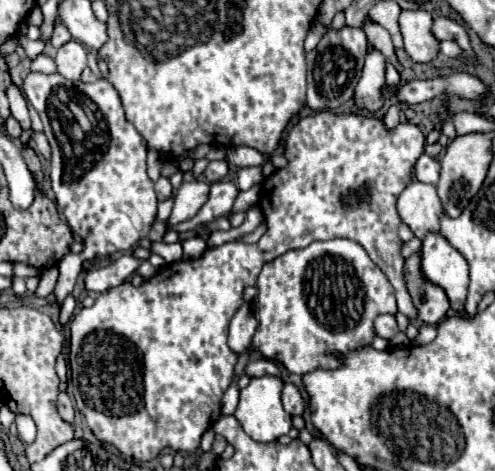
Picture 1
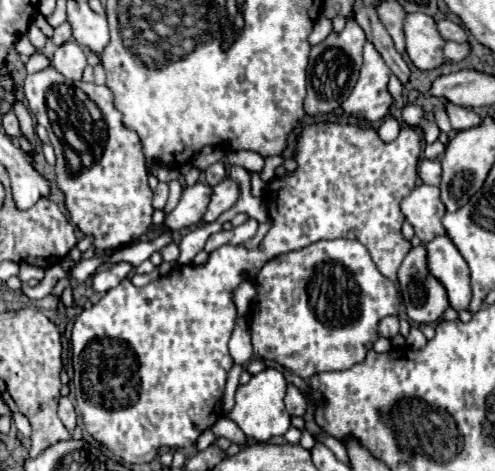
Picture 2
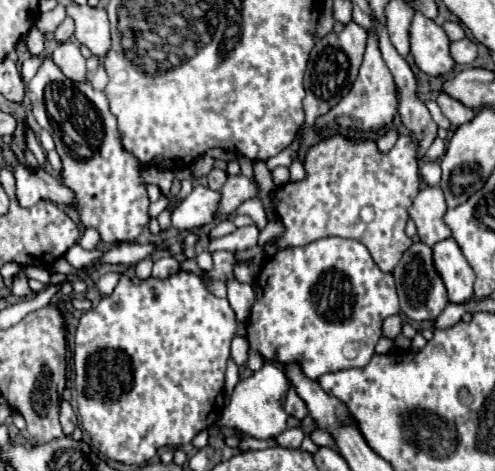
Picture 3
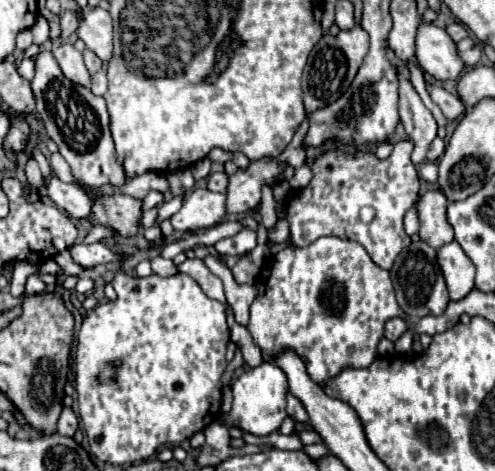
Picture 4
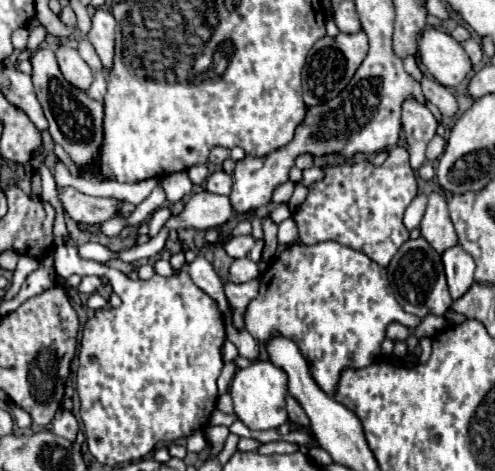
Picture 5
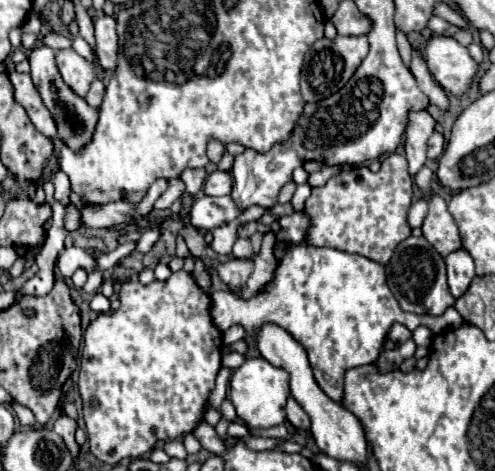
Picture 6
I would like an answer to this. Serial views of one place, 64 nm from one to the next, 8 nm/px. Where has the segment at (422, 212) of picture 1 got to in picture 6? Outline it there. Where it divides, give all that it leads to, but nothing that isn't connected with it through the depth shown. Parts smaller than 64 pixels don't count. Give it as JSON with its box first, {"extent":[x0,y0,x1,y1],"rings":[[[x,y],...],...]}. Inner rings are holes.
{"extent":[422,194,462,258],"rings":[[[434,194],[428,200],[428,206],[430,206],[430,210],[422,224],[424,238],[446,258],[450,252],[462,248],[458,226],[454,222],[452,214],[448,212],[446,202],[440,196]]]}

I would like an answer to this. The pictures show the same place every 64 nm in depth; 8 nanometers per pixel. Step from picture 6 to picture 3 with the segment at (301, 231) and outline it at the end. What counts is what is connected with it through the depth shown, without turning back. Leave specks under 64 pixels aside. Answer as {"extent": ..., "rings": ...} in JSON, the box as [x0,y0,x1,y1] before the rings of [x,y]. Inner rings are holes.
{"extent":[258,220,284,246],"rings":[[[274,220],[274,222],[268,222],[266,228],[260,232],[260,238],[258,238],[258,246],[264,246],[276,238],[280,238],[284,234],[284,224],[280,220]]]}

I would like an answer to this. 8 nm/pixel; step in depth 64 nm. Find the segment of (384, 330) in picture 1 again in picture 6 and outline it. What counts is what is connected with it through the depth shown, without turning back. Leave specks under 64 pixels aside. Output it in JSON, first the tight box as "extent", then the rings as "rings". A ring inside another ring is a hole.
{"extent":[388,324,412,344],"rings":[[[392,324],[390,332],[388,332],[388,338],[390,338],[392,342],[396,342],[396,344],[406,342],[410,336],[412,336],[412,332],[410,332],[406,326],[402,326],[402,324]]]}

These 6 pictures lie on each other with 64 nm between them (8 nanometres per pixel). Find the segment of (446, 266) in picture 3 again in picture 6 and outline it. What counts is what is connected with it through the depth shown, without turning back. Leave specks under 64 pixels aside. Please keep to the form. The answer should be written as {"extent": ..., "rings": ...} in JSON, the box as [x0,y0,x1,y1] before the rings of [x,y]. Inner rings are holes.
{"extent":[446,250,476,298],"rings":[[[456,250],[446,256],[446,266],[448,266],[450,292],[454,298],[460,298],[468,290],[472,278],[476,276],[474,274],[474,260],[468,256],[466,250]]]}

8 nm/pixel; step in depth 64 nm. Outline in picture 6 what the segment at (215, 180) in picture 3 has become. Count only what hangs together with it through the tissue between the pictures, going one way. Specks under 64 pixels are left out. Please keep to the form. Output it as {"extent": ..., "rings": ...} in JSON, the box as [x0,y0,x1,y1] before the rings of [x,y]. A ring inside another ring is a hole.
{"extent":[204,172,232,196],"rings":[[[212,172],[204,182],[204,194],[206,196],[226,196],[232,190],[232,176],[230,172]]]}

